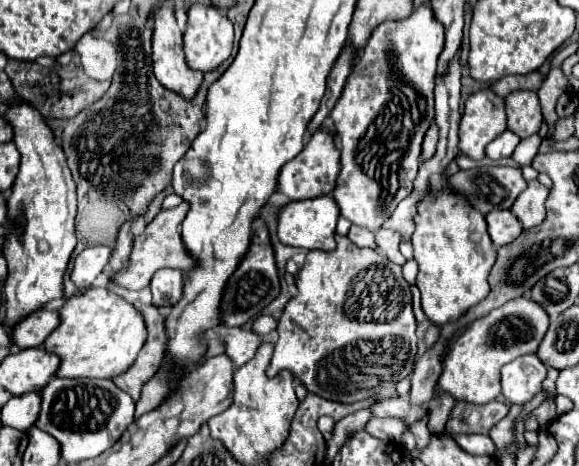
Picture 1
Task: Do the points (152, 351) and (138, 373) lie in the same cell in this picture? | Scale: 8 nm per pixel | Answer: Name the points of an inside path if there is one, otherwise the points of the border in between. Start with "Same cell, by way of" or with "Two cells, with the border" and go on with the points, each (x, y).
Same cell, by way of (144, 364)

